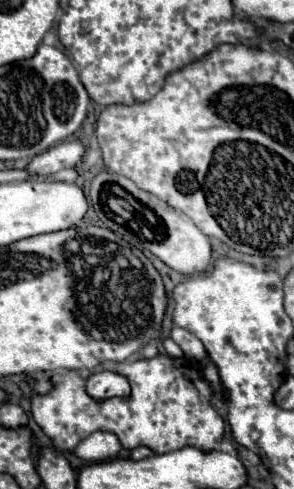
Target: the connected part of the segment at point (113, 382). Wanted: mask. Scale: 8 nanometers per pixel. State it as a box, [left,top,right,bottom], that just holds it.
[87,370,129,400]

